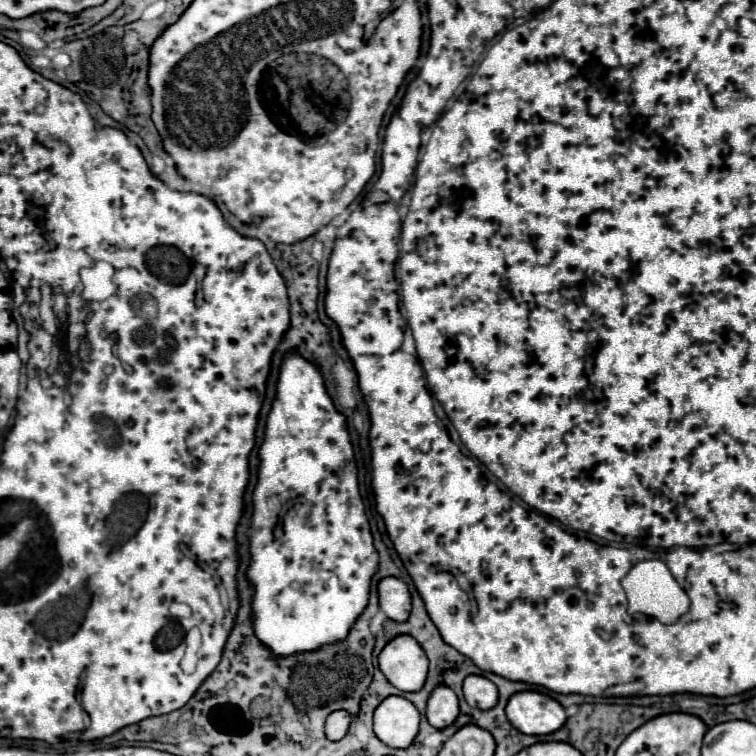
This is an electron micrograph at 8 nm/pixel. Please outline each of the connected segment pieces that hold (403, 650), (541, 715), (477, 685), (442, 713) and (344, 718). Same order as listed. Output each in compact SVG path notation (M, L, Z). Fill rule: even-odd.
M396 636L378 656L380 670L402 692L418 692L426 682L428 658L412 636Z
M518 692L508 700L506 716L522 734L552 734L566 722L564 708L550 696L540 692Z
M468 676L464 680L464 698L472 708L490 710L498 702L498 690L484 676Z
M438 686L428 700L428 710L426 710L428 722L434 728L444 730L458 718L458 714L460 714L460 706L454 690L446 686Z
M344 710L332 712L326 718L326 738L332 742L342 740L342 736L346 736L346 732L348 732L348 726L350 726L350 714L348 712L344 712Z

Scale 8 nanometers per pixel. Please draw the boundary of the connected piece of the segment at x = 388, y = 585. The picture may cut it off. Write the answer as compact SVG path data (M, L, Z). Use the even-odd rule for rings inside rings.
M384 578L378 584L380 610L394 622L406 622L412 610L412 600L406 584L400 578Z

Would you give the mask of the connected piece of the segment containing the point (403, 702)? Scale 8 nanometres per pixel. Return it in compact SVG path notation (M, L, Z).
M388 696L374 712L374 732L390 748L410 748L418 726L420 712L402 696Z

